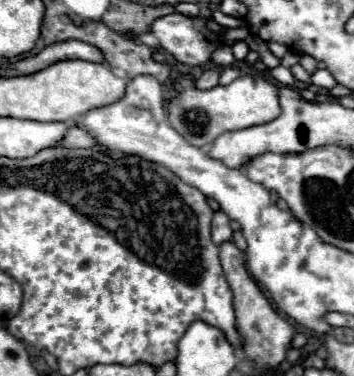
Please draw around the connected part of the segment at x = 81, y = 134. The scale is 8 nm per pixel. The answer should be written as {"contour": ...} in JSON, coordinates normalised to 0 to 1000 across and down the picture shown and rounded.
{"contour":[[[195,335],[184,367],[172,378],[161,378],[161,388],[172,388],[172,394],[257,394],[263,367],[234,340]]]}

